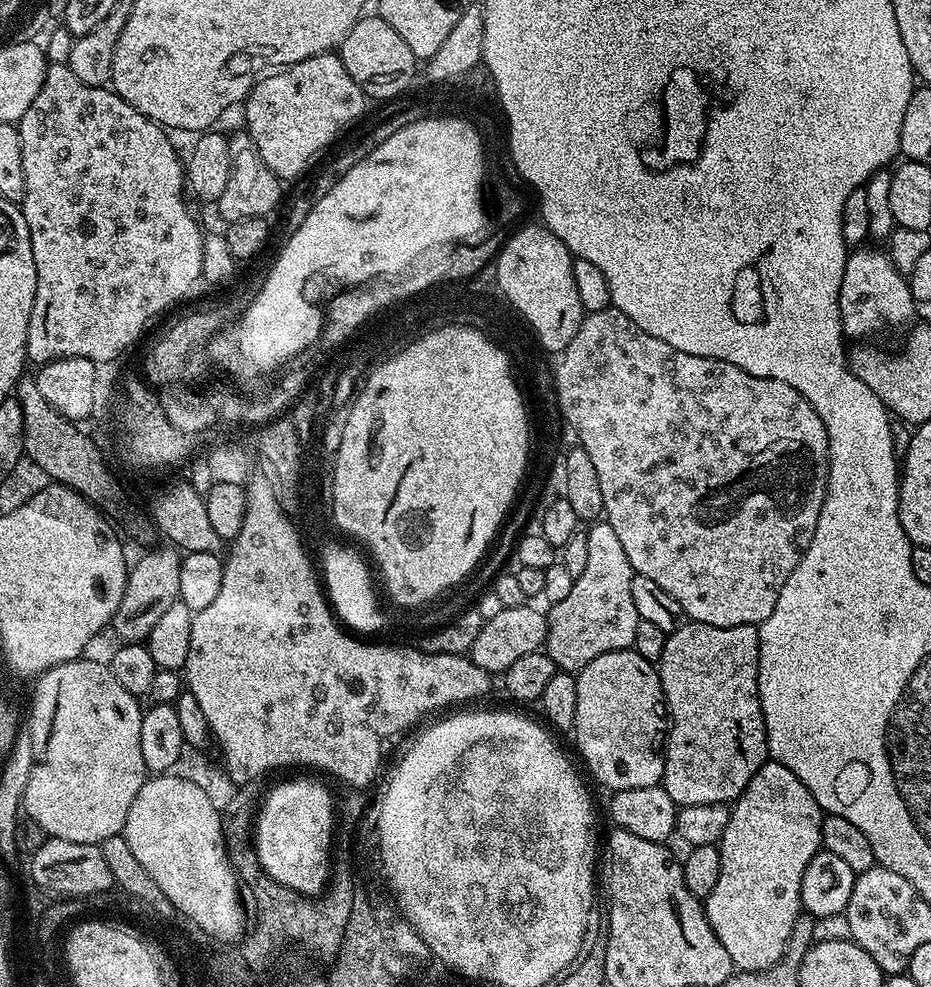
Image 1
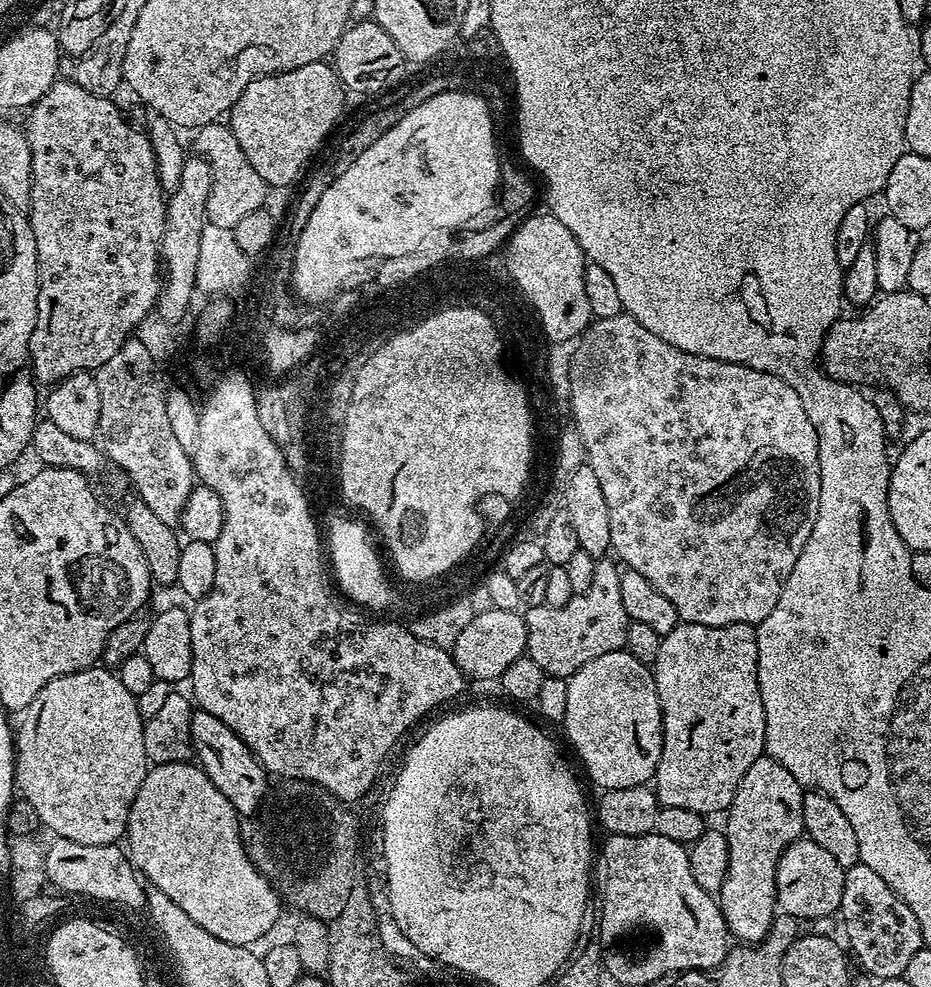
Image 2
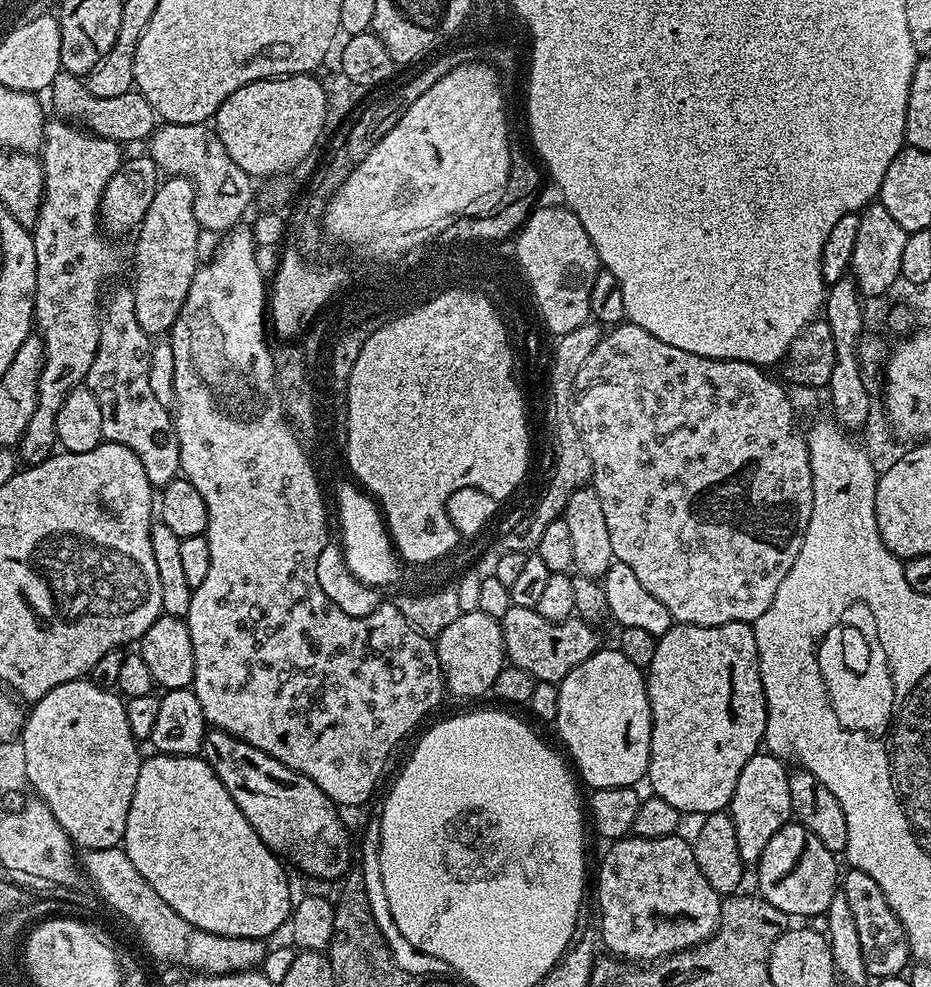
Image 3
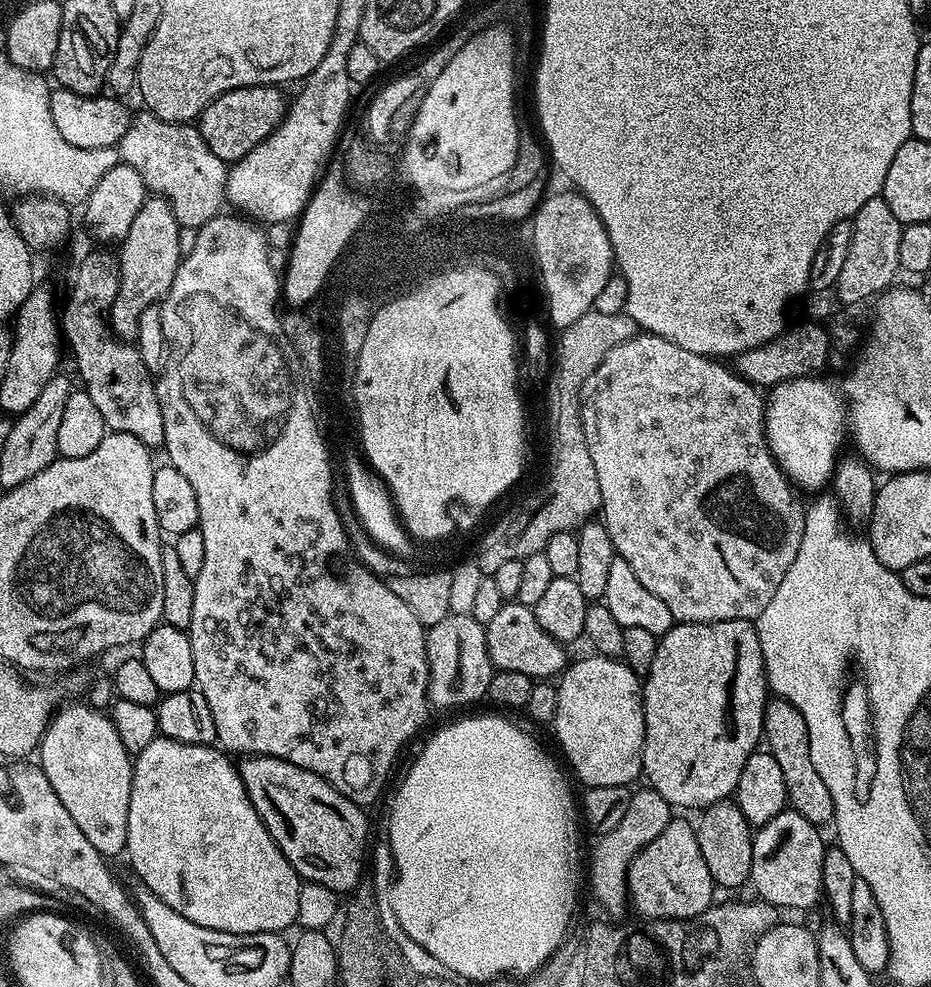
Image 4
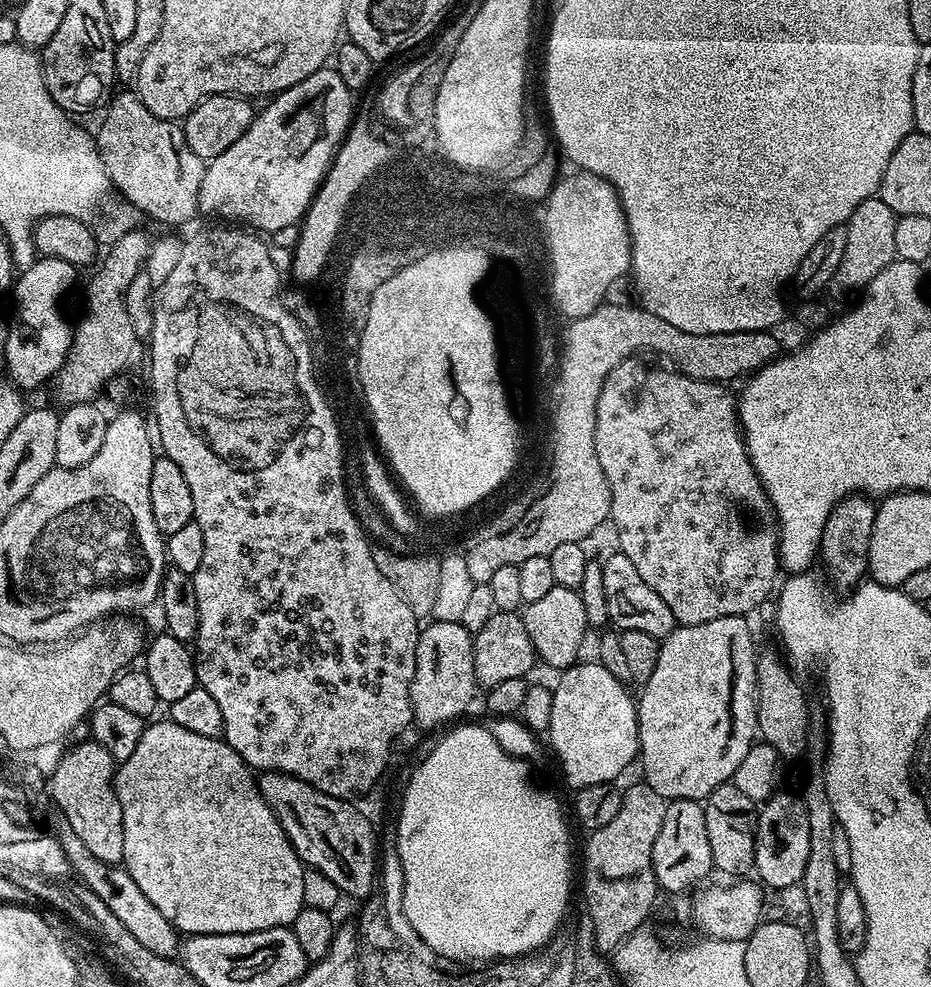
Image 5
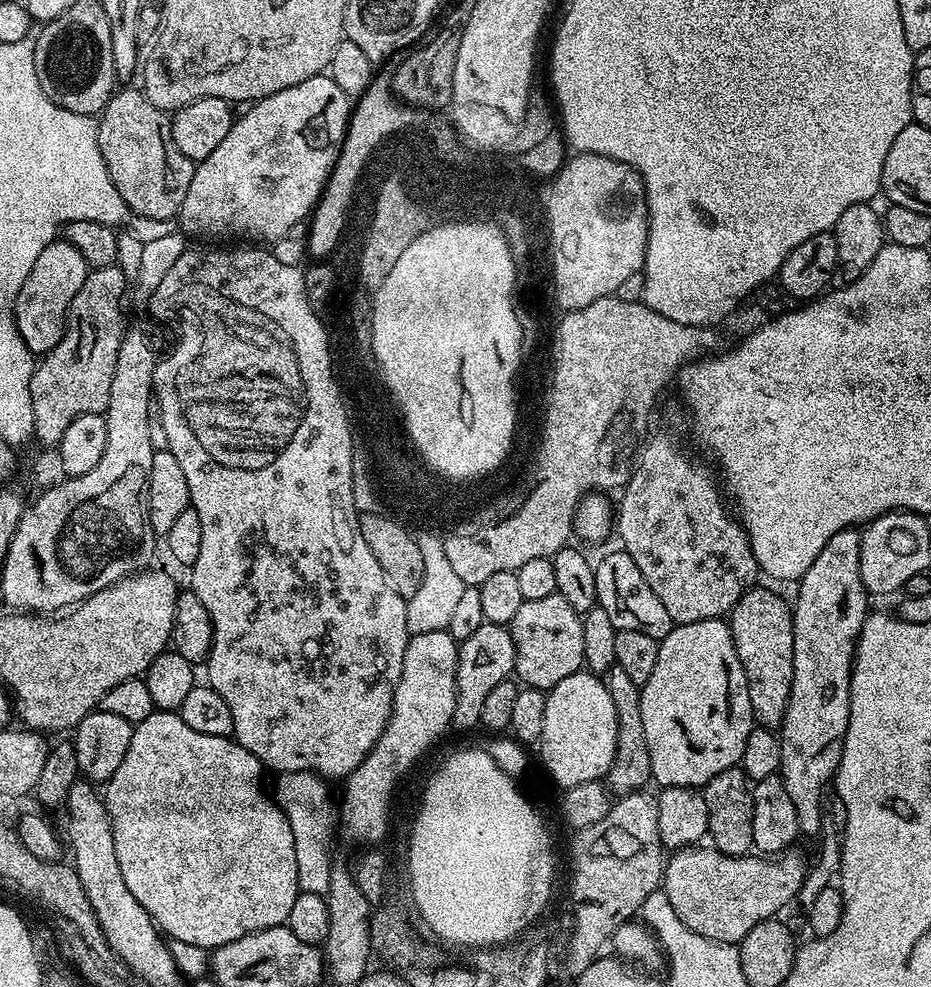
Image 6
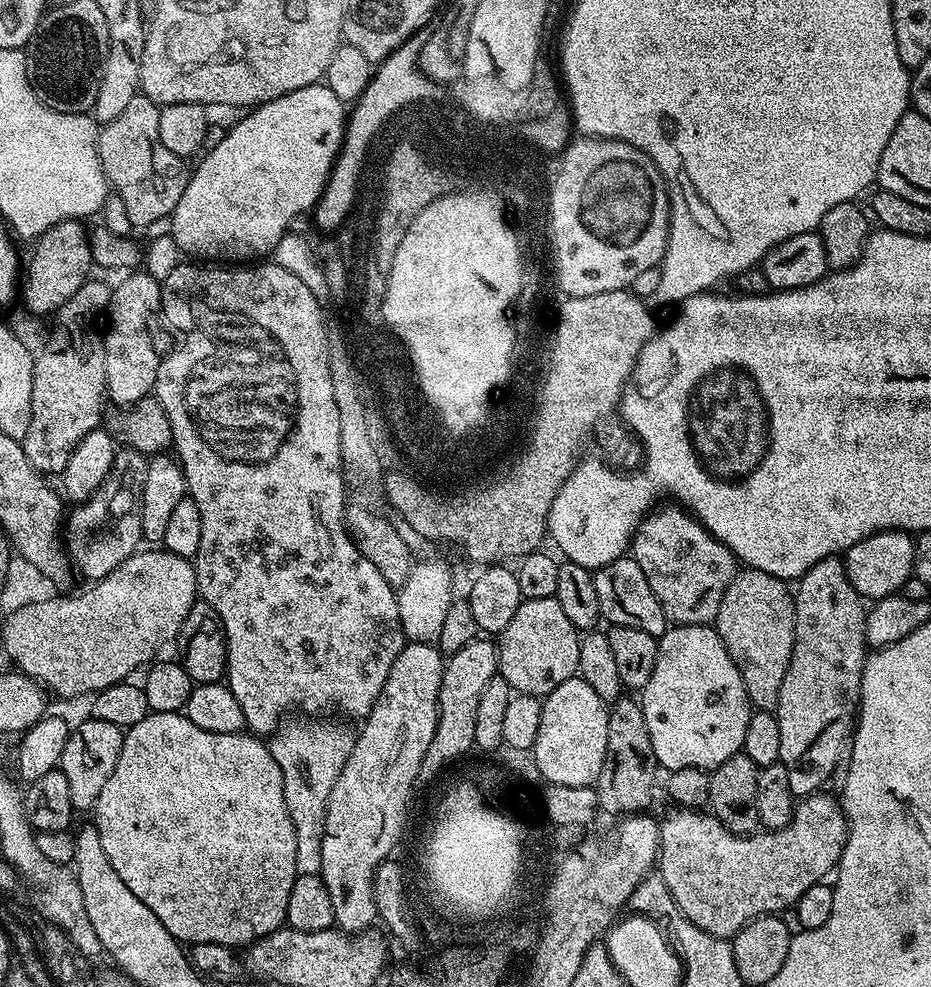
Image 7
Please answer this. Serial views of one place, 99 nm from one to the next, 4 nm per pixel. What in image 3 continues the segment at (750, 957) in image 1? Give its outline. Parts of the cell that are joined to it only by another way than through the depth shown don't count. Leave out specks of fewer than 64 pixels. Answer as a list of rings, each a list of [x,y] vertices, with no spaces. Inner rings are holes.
[[[761,750],[750,758],[750,762],[746,762],[746,766],[742,766],[742,774],[738,774],[738,786],[734,786],[730,815],[734,830],[738,833],[738,852],[742,854],[745,865],[755,865],[762,850],[766,850],[766,842],[770,842],[770,838],[774,838],[774,834],[778,834],[778,830],[782,830],[782,826],[793,819],[789,769],[784,768],[784,763],[781,757]]]

